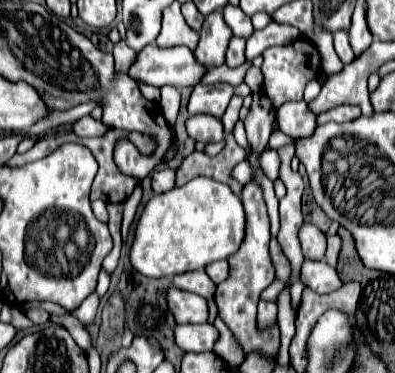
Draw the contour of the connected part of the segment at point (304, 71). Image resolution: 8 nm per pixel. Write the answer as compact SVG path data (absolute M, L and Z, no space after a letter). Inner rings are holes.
M297 39L295 43L283 47L269 47L263 53L263 59L265 59L261 67L265 75L263 89L273 99L275 107L281 107L285 101L301 101L305 83L319 73L319 53L313 45L307 45L305 39ZM303 47L307 47L307 51ZM309 49L311 49L311 57L309 57Z

